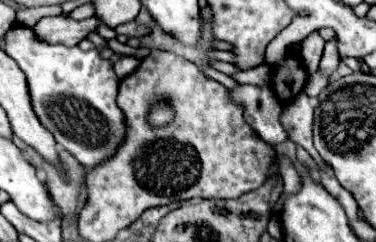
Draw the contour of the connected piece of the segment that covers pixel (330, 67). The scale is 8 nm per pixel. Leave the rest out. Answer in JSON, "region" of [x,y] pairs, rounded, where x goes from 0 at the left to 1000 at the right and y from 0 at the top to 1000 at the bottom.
{"region":[[[880,157],[880,165],[864,174],[864,215],[859,215],[859,240],[854,240],[854,264],[848,264],[848,298],[864,306],[864,314],[880,314],[896,289],[896,264],[902,264],[896,182],[902,182],[896,157]]]}

